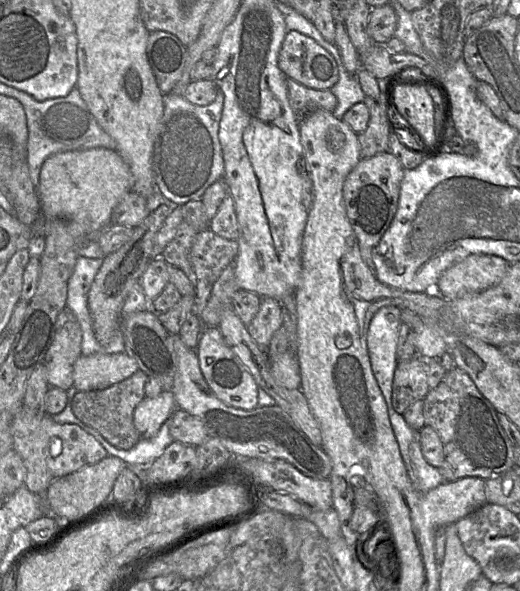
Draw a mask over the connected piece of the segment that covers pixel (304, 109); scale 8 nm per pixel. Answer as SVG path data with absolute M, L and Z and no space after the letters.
M287 78L289 104L298 119L316 110L333 112L337 98L331 90L317 90L306 87L297 81Z

